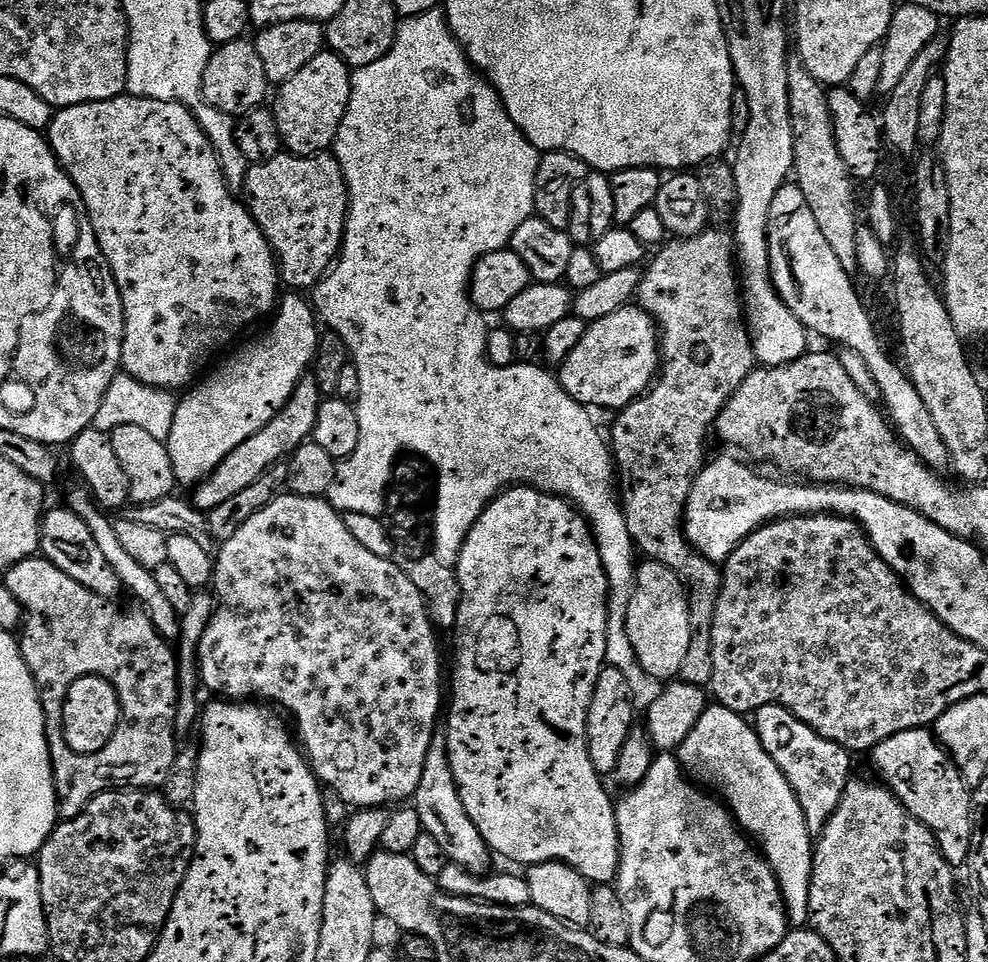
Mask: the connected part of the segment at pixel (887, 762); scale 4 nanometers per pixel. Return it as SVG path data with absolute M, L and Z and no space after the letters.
M928 728L894 734L894 738L886 738L886 742L872 749L870 759L879 783L890 789L922 826L932 831L944 861L954 870L963 869L972 845L972 793L935 735Z

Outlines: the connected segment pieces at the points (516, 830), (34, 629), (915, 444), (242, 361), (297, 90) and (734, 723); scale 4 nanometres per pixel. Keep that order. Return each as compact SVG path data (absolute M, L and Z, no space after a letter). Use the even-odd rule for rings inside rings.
M513 486L501 492L496 499L491 500L487 508L484 509L484 513L478 518L478 522L474 522L474 526L462 546L460 556L455 562L454 571L456 580L460 583L460 605L458 606L458 618L454 629L454 635L456 635L456 677L453 680L451 677L450 680L452 705L449 708L447 705L446 708L446 720L448 716L446 731L448 733L450 766L454 770L454 778L460 791L462 806L466 806L466 814L470 814L474 826L478 826L482 838L497 857L505 856L506 859L513 860L516 864L524 864L523 866L545 864L557 860L563 864L569 864L574 870L578 870L578 874L585 876L588 883L593 886L612 884L616 879L616 871L620 869L620 839L616 825L616 806L613 797L608 797L608 792L604 789L605 781L600 773L594 770L594 762L590 762L590 754L588 753L588 711L590 710L590 702L594 698L594 690L600 677L600 671L606 666L606 622L608 621L608 579L606 578L606 570L602 566L602 558L596 549L596 539L592 536L591 524L584 519L580 509L572 507L563 496L554 496L550 492L539 492L538 489L531 486Z
M33 558L18 562L15 566L9 568L7 572L3 573L2 583L8 587L10 594L14 594L14 598L20 603L22 609L22 631L19 633L18 643L22 658L34 678L36 689L38 690L40 701L42 702L46 738L48 739L48 749L50 750L50 758L52 759L54 786L56 787L57 817L59 817L60 820L73 820L74 818L78 818L78 814L84 812L84 807L86 807L95 796L103 792L123 790L126 788L138 788L141 790L159 789L166 782L167 774L174 766L174 758L178 751L178 743L176 744L176 739L178 739L178 733L176 731L176 707L178 706L178 698L180 697L180 670L178 667L178 656L174 651L173 645L156 632L154 626L148 621L143 611L123 612L122 609L115 608L117 605L113 603L113 601L103 600L98 593L86 590L86 586L74 582L74 578L70 578L70 574L58 570L49 560ZM80 676L101 676L102 678L106 678L106 682L110 682L114 686L114 690L120 699L120 725L114 734L114 738L110 738L110 742L106 742L106 746L102 750L98 750L89 756L74 754L74 750L70 750L70 746L66 746L66 742L64 741L64 699L70 690L70 686L74 682L78 682Z
M795 182L784 184L778 190L778 194L774 194L774 206L770 206L770 222L768 223L768 245L770 246L772 281L782 302L790 306L798 322L802 322L802 326L807 328L813 337L825 336L826 339L833 340L836 344L842 344L840 346L843 349L856 352L866 362L866 368L870 370L876 383L879 399L884 399L883 407L886 409L892 426L896 429L896 435L914 450L914 454L918 454L921 464L931 468L937 474L947 473L950 468L948 451L942 442L942 434L938 434L938 426L934 426L934 418L930 418L930 410L926 410L926 402L922 402L922 397L918 394L912 379L908 377L907 371L897 361L897 365L892 361L887 346L880 341L880 332L876 329L876 324L872 321L863 298L856 293L856 288L852 285L853 277L842 266L842 262L838 262L834 249L826 243L822 230L818 230L814 210L810 210L810 205L806 203L806 194L802 194L802 190Z
M288 295L279 301L278 311L271 321L273 324L269 326L268 333L261 340L256 340L253 344L246 345L241 352L234 353L221 366L220 372L214 373L213 376L205 375L195 387L185 391L179 397L174 422L170 426L170 434L166 441L177 485L201 484L230 453L238 450L238 446L242 446L242 442L246 442L246 438L258 434L258 430L262 430L284 409L286 402L290 402L298 382L305 379L307 372L304 371L307 368L309 371L313 367L321 337L321 333L316 332L318 317L313 305L305 297L305 301L300 297L303 295Z
M325 50L310 58L285 84L279 85L274 111L283 147L291 155L319 156L335 145L338 126L342 126L350 102L352 74L353 69L343 58Z
M708 707L702 714L702 718L698 718L698 724L694 726L694 730L690 730L686 742L682 742L682 746L678 749L678 759L697 785L711 790L723 801L728 811L735 816L741 829L762 849L764 859L772 867L772 873L776 875L776 881L784 899L784 906L788 909L789 925L792 928L802 928L810 920L808 911L810 910L810 878L812 877L814 838L806 826L802 806L798 802L790 782L786 782L786 778L780 767L774 762L774 758L770 758L770 754L766 754L755 727L749 721L747 724L744 720L747 719L741 713L731 712L729 708Z

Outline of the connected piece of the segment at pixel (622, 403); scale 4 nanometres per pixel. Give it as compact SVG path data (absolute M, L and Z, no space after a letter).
M639 306L614 310L606 318L593 320L570 358L559 365L560 385L570 398L593 409L627 408L652 387L662 367L660 337L652 315Z

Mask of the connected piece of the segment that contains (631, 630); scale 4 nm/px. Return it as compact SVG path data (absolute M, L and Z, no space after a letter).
M657 560L641 563L636 569L634 594L626 618L630 646L642 662L642 670L661 682L672 682L679 677L686 650L690 650L690 606L684 583Z

